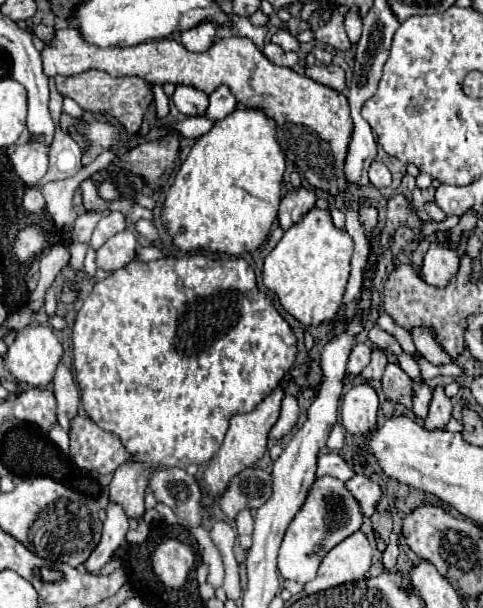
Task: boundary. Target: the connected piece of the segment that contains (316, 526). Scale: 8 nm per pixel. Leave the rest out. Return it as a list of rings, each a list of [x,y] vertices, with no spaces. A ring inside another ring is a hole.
[[[317,477],[313,487],[309,489],[301,509],[297,511],[297,515],[293,517],[293,521],[289,523],[287,531],[285,531],[285,537],[283,537],[283,543],[279,547],[279,561],[277,561],[277,567],[279,567],[279,573],[281,577],[285,579],[291,579],[291,581],[297,581],[301,585],[305,585],[307,581],[311,581],[317,573],[317,567],[319,563],[323,561],[323,557],[337,545],[341,543],[343,539],[347,539],[351,533],[359,531],[361,529],[361,523],[363,523],[363,513],[361,513],[361,507],[357,503],[357,499],[351,495],[351,491],[345,487],[343,481],[335,479],[335,477]],[[331,497],[339,497],[341,503],[327,503],[327,501],[333,501]],[[339,509],[341,513],[347,515],[345,523],[337,529],[329,529],[329,513]]]

